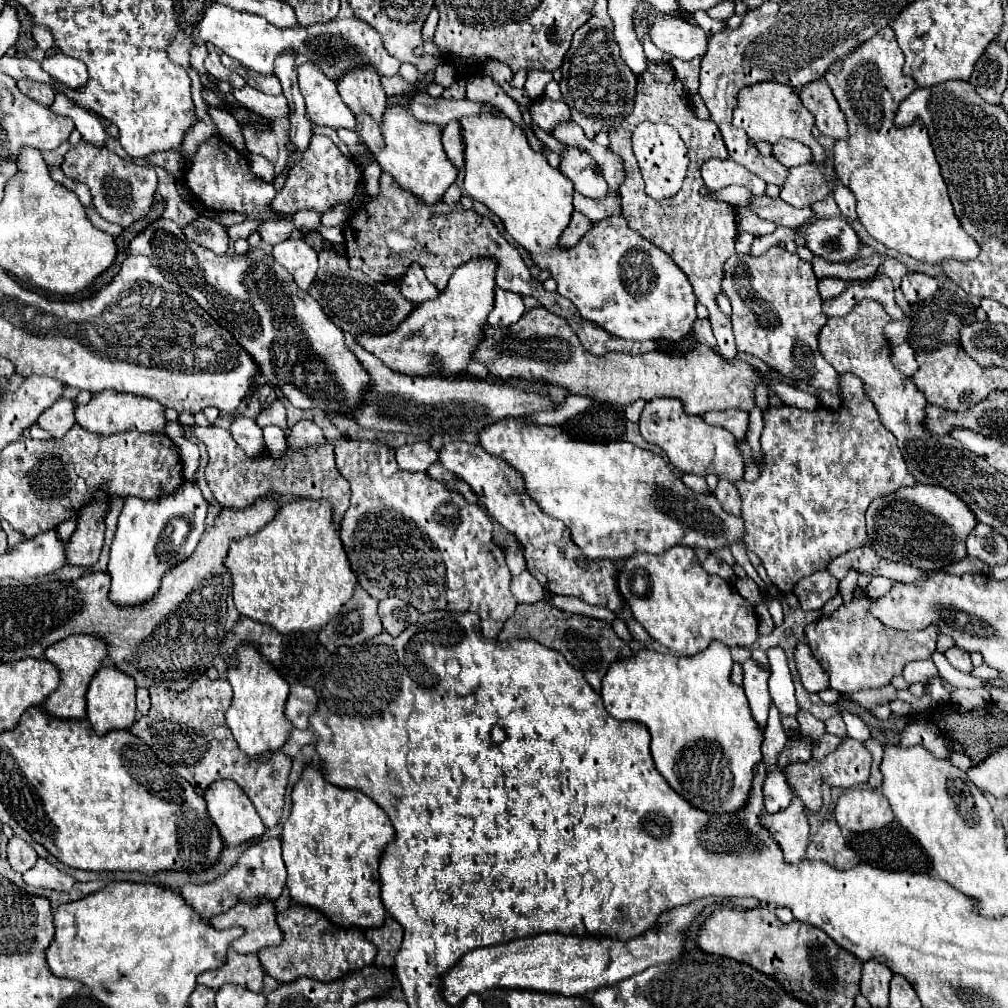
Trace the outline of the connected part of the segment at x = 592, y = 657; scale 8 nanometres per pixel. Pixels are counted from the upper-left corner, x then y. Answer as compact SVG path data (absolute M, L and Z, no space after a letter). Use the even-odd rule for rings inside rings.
M545 601L535 603L535 605L517 605L515 613L511 619L507 619L503 631L499 633L499 641L507 641L511 637L521 637L521 639L535 639L537 643L559 651L575 669L583 671L587 683L599 693L601 691L601 679L607 673L609 665L615 659L625 659L631 657L629 645L615 635L611 629L611 623L601 619L591 619L585 615L567 615ZM617 639L619 639L619 649L617 649ZM603 669L603 675L601 675Z

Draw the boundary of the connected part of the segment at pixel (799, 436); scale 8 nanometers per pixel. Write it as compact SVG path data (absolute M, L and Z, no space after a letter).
M855 375L839 377L843 387L843 405L839 411L803 411L783 405L781 409L769 407L763 413L765 429L761 435L761 449L765 455L765 465L757 481L735 483L743 499L741 511L745 519L745 547L761 559L771 583L781 593L793 593L795 585L803 577L825 571L837 555L869 545L865 511L871 501L899 487L915 485L915 479L897 447L895 435L881 425L879 413L863 393L861 379L855 379Z

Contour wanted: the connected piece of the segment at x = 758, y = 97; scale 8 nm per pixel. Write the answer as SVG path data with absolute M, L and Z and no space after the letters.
M763 81L749 87L743 87L737 97L737 107L733 111L733 125L743 129L751 139L763 139L767 143L775 143L781 137L797 139L801 143L807 143L807 147L813 151L815 161L827 159L825 149L811 137L811 127L815 125L813 115L803 107L801 99L797 97L795 89L783 83Z

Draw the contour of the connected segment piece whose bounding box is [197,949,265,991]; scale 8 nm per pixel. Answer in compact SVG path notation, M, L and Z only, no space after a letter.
M235 949L227 951L227 963L221 969L201 973L197 983L219 989L225 983L241 985L251 991L263 991L265 969L255 953L237 953Z

